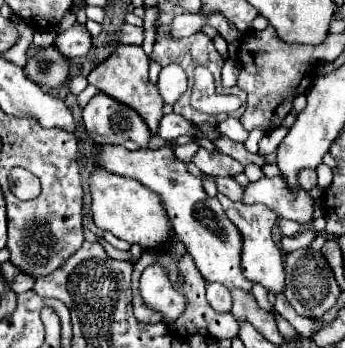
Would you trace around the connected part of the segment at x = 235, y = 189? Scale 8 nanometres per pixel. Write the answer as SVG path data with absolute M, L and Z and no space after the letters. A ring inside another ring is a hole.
M213 177L213 181L215 181L215 185L217 185L217 189L219 189L219 193L225 193L229 199L233 199L233 201L239 201L241 199L241 185L237 185L231 177Z

